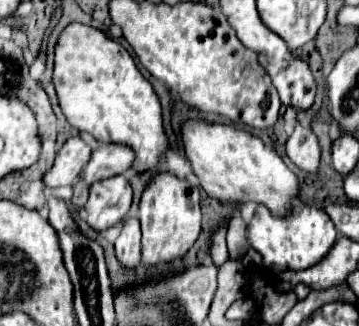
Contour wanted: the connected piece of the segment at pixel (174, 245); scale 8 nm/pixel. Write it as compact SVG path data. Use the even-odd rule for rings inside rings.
M158 171L146 185L138 219L142 223L142 261L160 263L182 257L200 233L200 187L188 179L180 179L170 171Z

